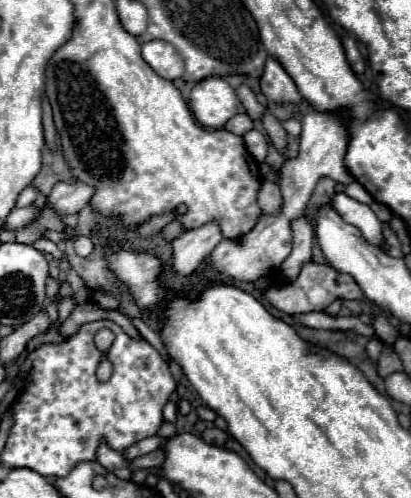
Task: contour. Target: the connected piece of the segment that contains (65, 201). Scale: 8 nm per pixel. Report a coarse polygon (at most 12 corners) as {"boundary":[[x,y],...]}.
{"boundary":[[60,181],[46,205],[60,217],[90,203],[96,189],[84,181]]}

